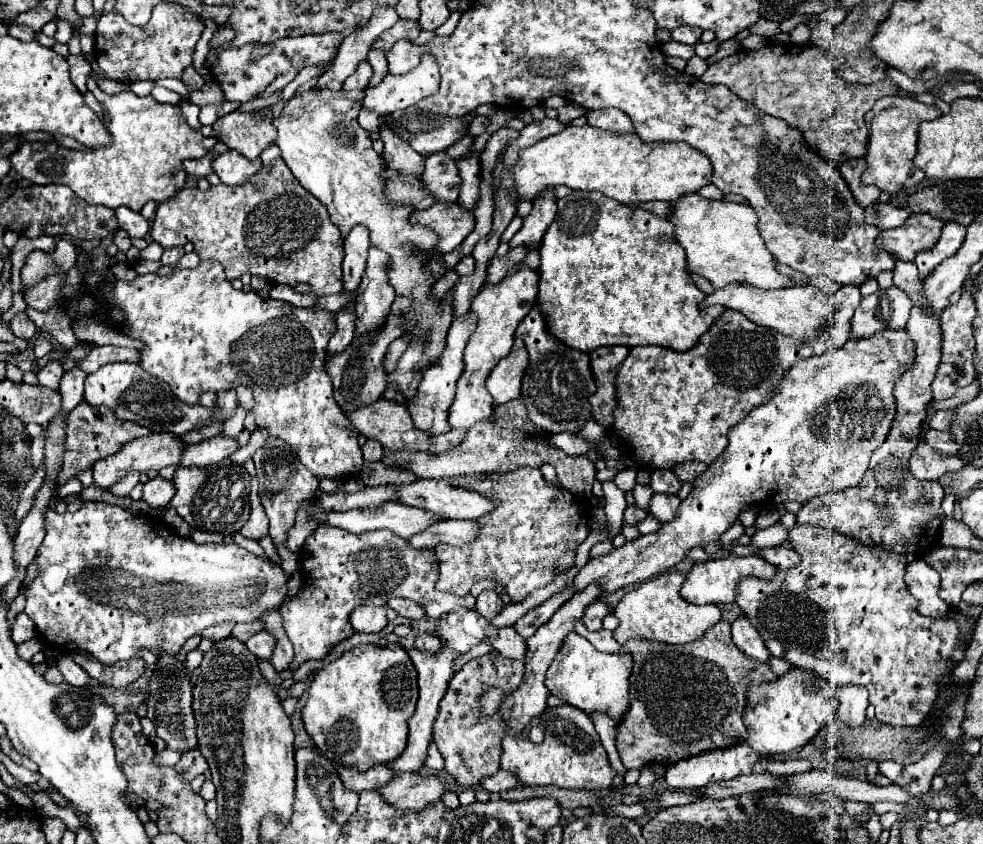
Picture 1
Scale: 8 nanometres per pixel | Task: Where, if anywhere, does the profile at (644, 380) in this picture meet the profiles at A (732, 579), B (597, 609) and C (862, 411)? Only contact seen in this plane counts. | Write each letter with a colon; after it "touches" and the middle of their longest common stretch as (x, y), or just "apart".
A: apart
B: apart
C: touches (773, 391)

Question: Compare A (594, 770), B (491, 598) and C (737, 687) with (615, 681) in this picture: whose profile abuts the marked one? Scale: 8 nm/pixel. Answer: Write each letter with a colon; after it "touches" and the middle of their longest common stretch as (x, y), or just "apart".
A: touches (577, 708)
B: apart
C: touches (629, 684)

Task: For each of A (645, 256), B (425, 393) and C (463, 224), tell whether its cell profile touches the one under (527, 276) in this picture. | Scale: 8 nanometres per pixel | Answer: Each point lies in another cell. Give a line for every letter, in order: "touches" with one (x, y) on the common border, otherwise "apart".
A: touches (537, 287)
B: touches (463, 367)
C: apart

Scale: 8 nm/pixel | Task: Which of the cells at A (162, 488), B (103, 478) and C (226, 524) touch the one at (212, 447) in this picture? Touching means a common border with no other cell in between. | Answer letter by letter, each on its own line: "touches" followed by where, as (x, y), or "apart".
A: apart
B: touches (181, 455)
C: touches (203, 466)

